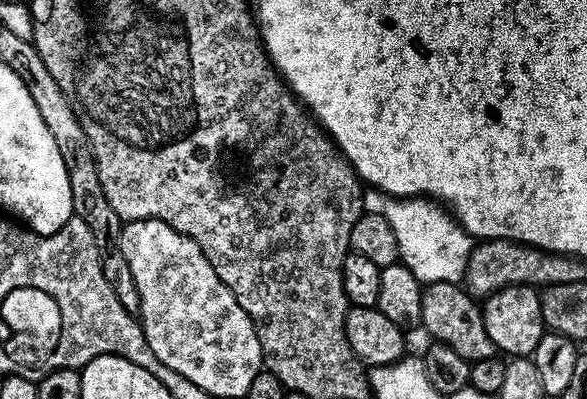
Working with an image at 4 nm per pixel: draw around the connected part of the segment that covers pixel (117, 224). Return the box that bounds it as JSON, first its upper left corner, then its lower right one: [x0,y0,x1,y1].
[24,68,140,312]

